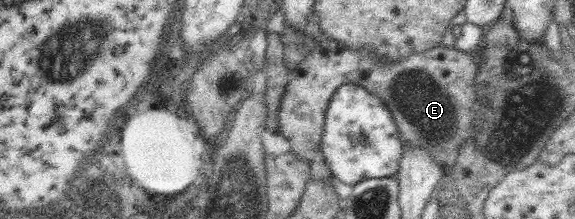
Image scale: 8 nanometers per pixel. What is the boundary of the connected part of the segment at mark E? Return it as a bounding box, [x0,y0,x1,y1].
[278,34,491,165]

